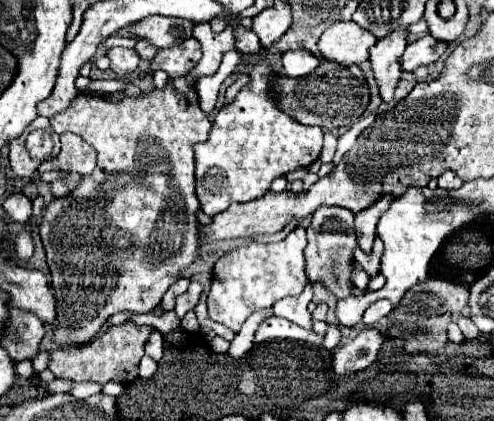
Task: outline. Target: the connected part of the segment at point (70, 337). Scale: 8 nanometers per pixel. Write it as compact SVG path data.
M199 23L193 27L193 37L201 41L201 61L187 75L169 79L163 89L155 87L141 97L123 97L121 101L79 93L67 111L51 119L51 127L57 134L71 131L97 151L95 171L81 177L73 193L55 199L45 211L39 227L59 311L53 337L63 347L69 347L71 343L87 343L87 339L91 339L113 313L149 313L151 307L161 303L165 291L179 279L181 271L191 267L199 257L201 225L197 211L201 205L195 195L193 147L195 143L209 139L213 125L199 107L195 83L203 75L217 73L223 55L229 49L235 49L235 31L227 27L223 33L213 33L209 23Z

